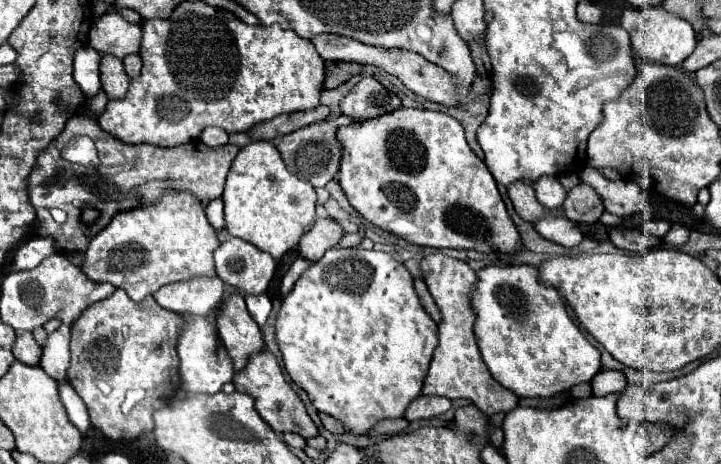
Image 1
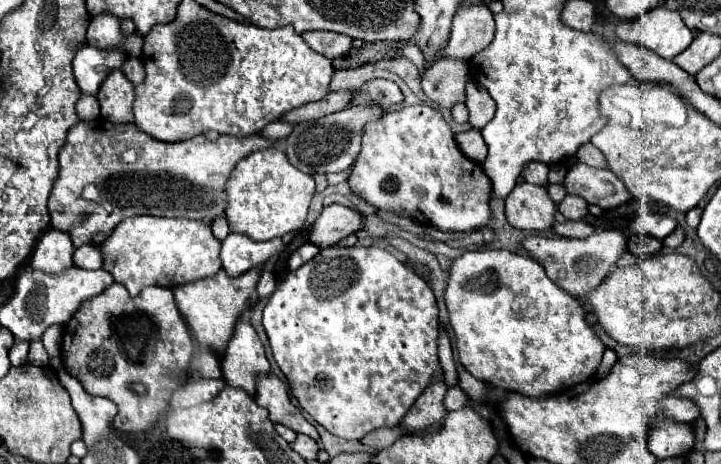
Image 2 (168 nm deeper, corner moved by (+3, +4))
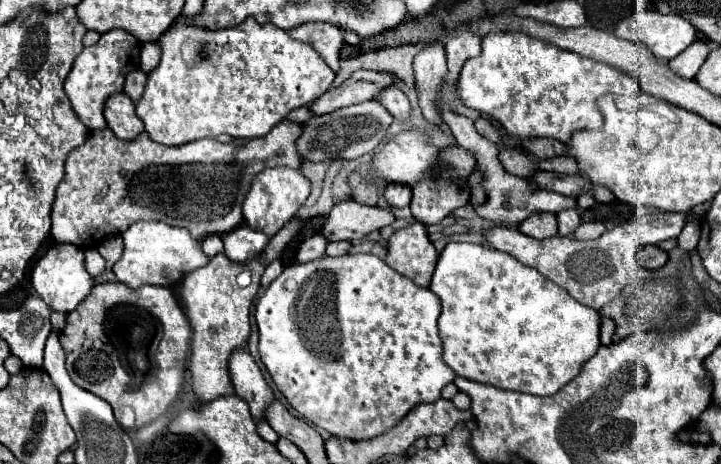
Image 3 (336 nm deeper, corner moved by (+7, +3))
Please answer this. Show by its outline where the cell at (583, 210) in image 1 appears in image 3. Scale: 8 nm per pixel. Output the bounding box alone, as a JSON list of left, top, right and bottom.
[556,208,580,236]

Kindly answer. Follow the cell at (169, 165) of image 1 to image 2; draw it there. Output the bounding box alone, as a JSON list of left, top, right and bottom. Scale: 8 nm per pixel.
[48,117,276,247]

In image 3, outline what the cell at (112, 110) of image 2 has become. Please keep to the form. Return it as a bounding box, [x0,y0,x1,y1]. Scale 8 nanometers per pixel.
[104,94,142,140]

